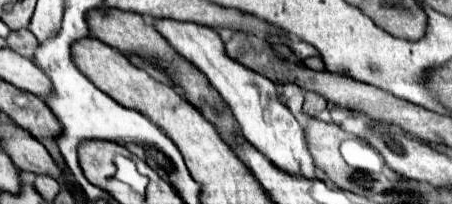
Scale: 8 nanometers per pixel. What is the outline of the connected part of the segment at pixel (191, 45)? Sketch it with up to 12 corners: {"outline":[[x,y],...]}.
{"outline":[[197,23],[153,27],[221,93],[275,167],[317,179],[305,131],[275,85]]}

